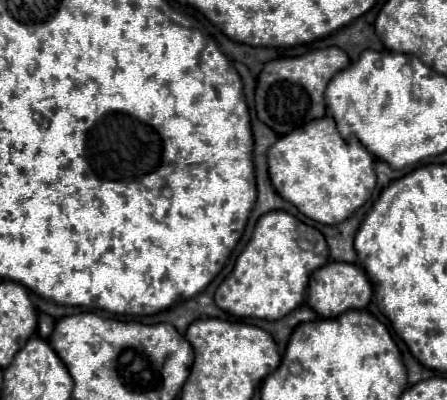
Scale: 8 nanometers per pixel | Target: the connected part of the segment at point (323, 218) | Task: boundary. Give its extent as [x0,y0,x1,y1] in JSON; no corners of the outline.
[269,116,379,224]

